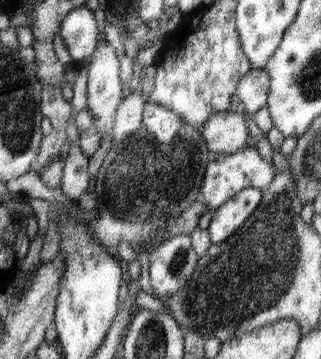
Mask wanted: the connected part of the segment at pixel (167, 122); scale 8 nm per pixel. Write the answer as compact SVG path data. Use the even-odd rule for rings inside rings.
M146 102L143 111L143 132L162 144L174 139L185 121L172 110L154 102Z

